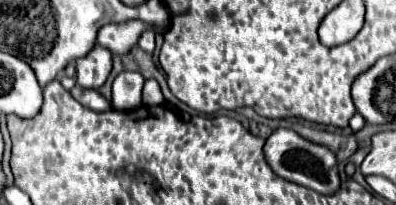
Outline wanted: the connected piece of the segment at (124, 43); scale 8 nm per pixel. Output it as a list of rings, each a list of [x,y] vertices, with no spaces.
[[[131,20],[128,23],[110,23],[98,31],[98,43],[110,49],[114,55],[128,53],[137,44],[140,35],[146,30],[159,33],[159,29],[140,20]]]

